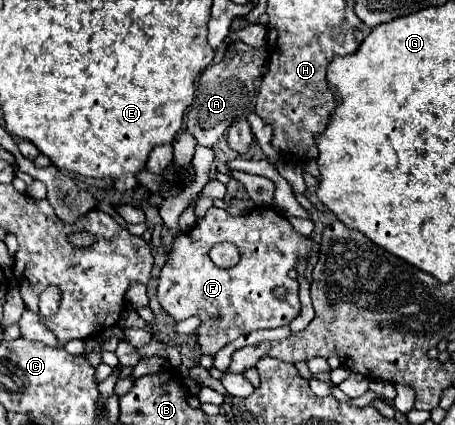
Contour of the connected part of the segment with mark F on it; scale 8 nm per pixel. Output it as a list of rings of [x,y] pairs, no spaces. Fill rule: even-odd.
[[[212,206],[200,222],[174,240],[172,254],[160,274],[158,300],[176,322],[190,316],[202,320],[194,338],[202,354],[212,356],[240,334],[288,326],[300,314],[298,282],[288,278],[288,270],[296,266],[298,256],[308,258],[310,246],[312,242],[298,234],[290,222],[272,208],[256,208],[250,214],[232,216],[224,208]],[[218,242],[238,246],[240,262],[236,266],[218,268],[210,262],[208,250]],[[278,286],[286,288],[286,298],[280,302],[278,296],[274,296],[274,288]]]

